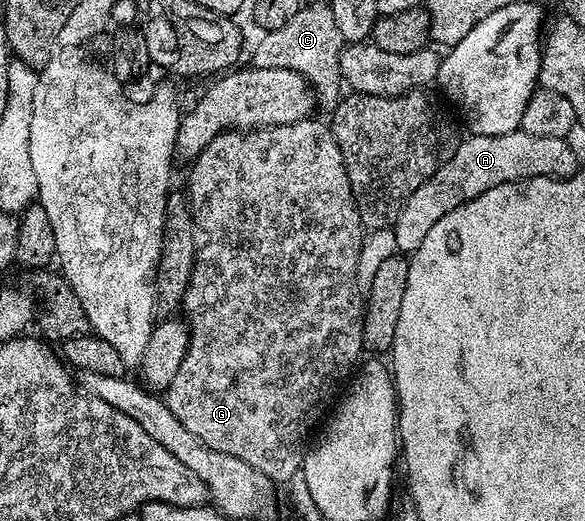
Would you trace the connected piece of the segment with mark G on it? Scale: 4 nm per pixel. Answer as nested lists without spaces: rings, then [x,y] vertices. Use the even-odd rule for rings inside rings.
[[[308,118],[292,124],[273,124],[269,128],[221,133],[217,138],[213,138],[213,142],[209,142],[209,146],[205,146],[200,156],[195,157],[190,165],[191,173],[187,176],[187,188],[185,187],[187,203],[191,205],[191,217],[195,220],[202,239],[204,236],[207,241],[204,244],[202,241],[198,245],[195,269],[189,278],[189,286],[185,290],[181,305],[185,323],[191,329],[189,350],[185,354],[185,362],[181,362],[181,368],[177,370],[177,376],[167,387],[165,399],[169,410],[173,410],[177,422],[181,422],[185,430],[197,434],[197,438],[201,438],[205,446],[221,450],[221,454],[233,454],[241,458],[241,462],[249,462],[249,466],[261,470],[261,474],[276,482],[291,480],[294,476],[296,479],[300,475],[303,457],[309,451],[307,435],[314,430],[319,419],[320,421],[324,419],[323,411],[327,407],[327,411],[332,407],[337,393],[344,387],[348,377],[356,371],[365,352],[363,346],[365,292],[357,278],[357,258],[361,254],[365,229],[355,205],[353,190],[349,186],[345,158],[341,158],[341,150],[337,146],[335,136],[324,121],[322,124],[315,119]],[[267,136],[271,138],[269,146],[273,148],[263,146],[265,142],[263,138]]]

